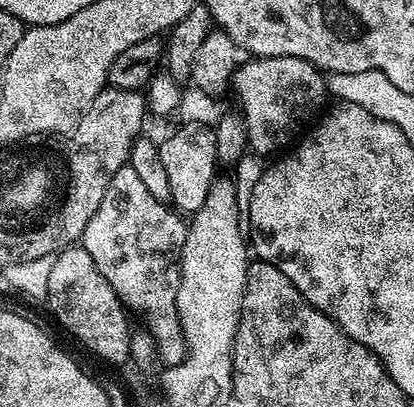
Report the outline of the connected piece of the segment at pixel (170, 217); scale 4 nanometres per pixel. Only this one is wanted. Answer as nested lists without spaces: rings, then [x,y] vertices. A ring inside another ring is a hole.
[[[125,165],[113,173],[113,181],[109,181],[109,189],[105,189],[97,213],[89,217],[81,240],[97,269],[101,269],[101,277],[113,285],[119,300],[132,312],[143,314],[147,322],[145,329],[155,339],[158,358],[164,359],[167,365],[180,363],[187,356],[185,333],[177,313],[178,262],[187,229],[184,216],[168,204],[157,201],[157,197],[145,189],[136,170]]]

